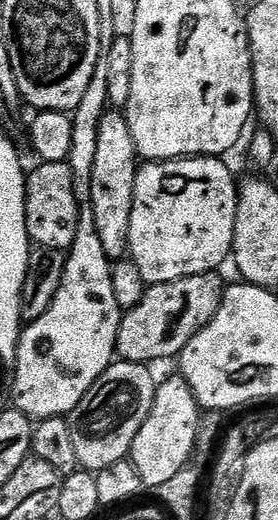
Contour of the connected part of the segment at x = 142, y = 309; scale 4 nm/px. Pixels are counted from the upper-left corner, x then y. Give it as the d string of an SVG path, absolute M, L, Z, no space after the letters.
M220 274L192 275L170 283L146 286L145 296L126 310L121 317L117 333L115 355L126 363L152 364L152 359L169 359L180 356L181 350L195 337L201 327L213 319L221 304L223 282Z

